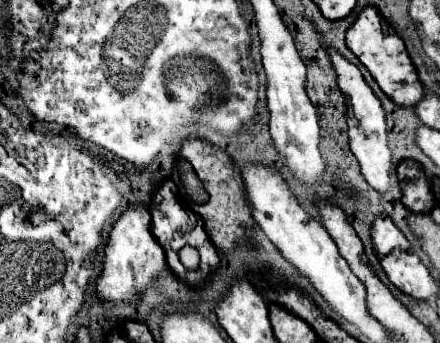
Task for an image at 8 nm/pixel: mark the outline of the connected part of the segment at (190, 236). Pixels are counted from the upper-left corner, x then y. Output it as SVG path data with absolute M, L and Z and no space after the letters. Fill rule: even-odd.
M163 181L159 185L159 189L155 191L153 199L151 199L151 205L149 205L149 211L151 211L151 217L153 217L153 235L157 237L157 241L161 243L161 247L165 249L165 255L167 255L167 263L169 267L181 277L181 279L187 279L191 285L195 287L201 287L205 277L219 267L219 257L217 257L217 249L215 245L211 243L207 231L205 231L205 225L203 225L203 219L199 219L199 215L195 215L191 209L185 209L177 195L175 195L175 185L173 183L167 183ZM183 237L185 237L185 243L195 247L199 253L201 253L201 265L197 267L197 271L185 271L185 267L181 265L179 261L179 249L183 247Z

